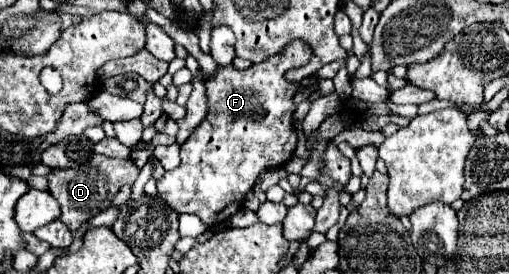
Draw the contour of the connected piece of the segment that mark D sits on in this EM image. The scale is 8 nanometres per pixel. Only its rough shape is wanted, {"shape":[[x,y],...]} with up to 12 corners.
{"shape":[[93,154],[79,170],[53,170],[49,192],[75,232],[109,208],[139,168]]}

